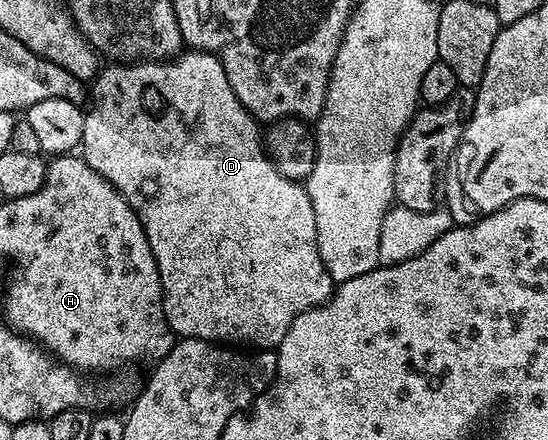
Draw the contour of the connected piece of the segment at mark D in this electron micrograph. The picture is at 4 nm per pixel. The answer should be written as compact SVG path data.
M184 50L179 56L165 61L108 62L105 65L97 71L95 80L90 84L80 148L84 161L98 170L106 182L113 184L126 202L130 202L142 222L142 230L146 230L150 250L158 262L160 285L164 291L164 317L169 328L180 338L227 342L232 346L251 346L256 350L275 349L282 338L286 338L286 330L290 330L298 314L325 304L334 291L334 281L322 262L322 254L318 254L318 230L307 187L301 181L286 178L286 174L278 170L268 154L261 125L256 117L249 114L246 106L238 102L238 94L230 90L230 78L226 78L226 70L222 70L222 62L217 56L199 50Z

